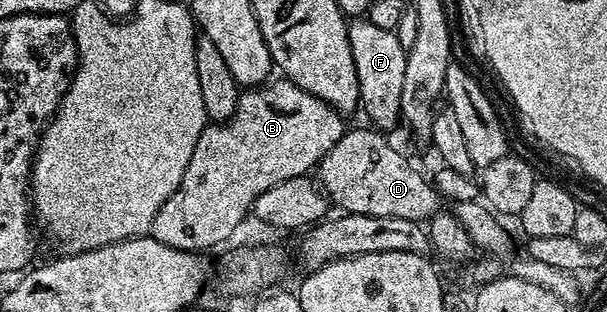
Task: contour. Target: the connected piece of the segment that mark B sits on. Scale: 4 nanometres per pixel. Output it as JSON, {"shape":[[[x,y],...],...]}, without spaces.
{"shape":[[[285,76],[276,78],[261,86],[243,89],[234,113],[226,121],[208,124],[204,132],[200,132],[192,160],[188,160],[188,168],[184,168],[184,180],[180,180],[180,188],[160,204],[160,212],[156,212],[156,220],[150,225],[149,237],[160,240],[160,244],[168,244],[168,248],[195,252],[207,252],[228,241],[241,228],[246,214],[248,218],[253,211],[260,192],[268,192],[268,188],[276,188],[276,184],[284,184],[284,180],[309,175],[336,140],[346,133],[348,126],[342,123],[343,115],[324,99],[300,88]]]}

